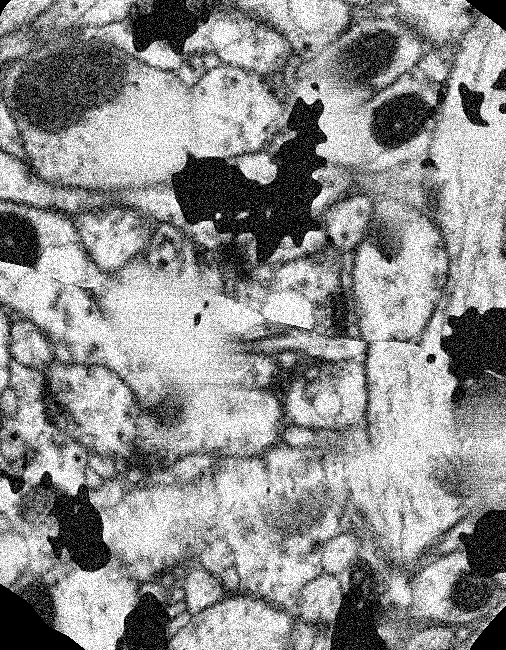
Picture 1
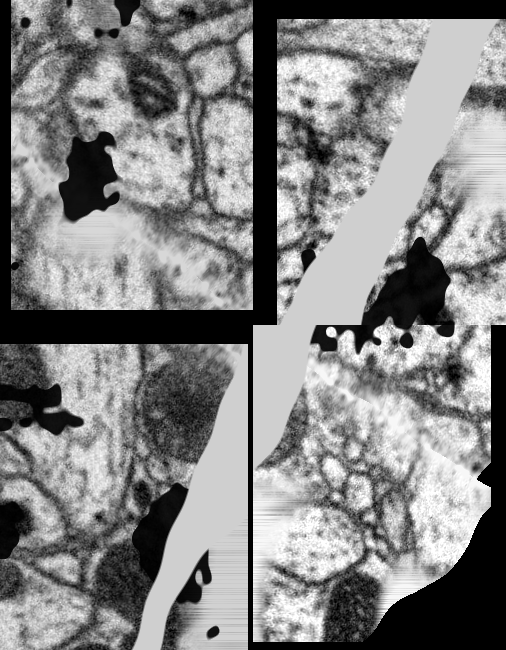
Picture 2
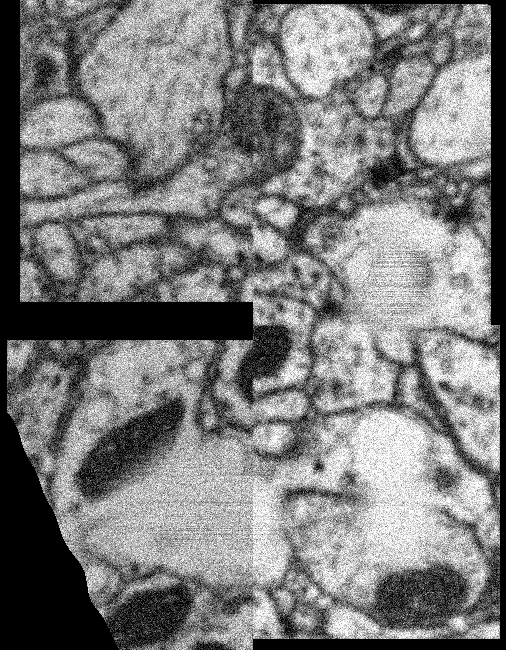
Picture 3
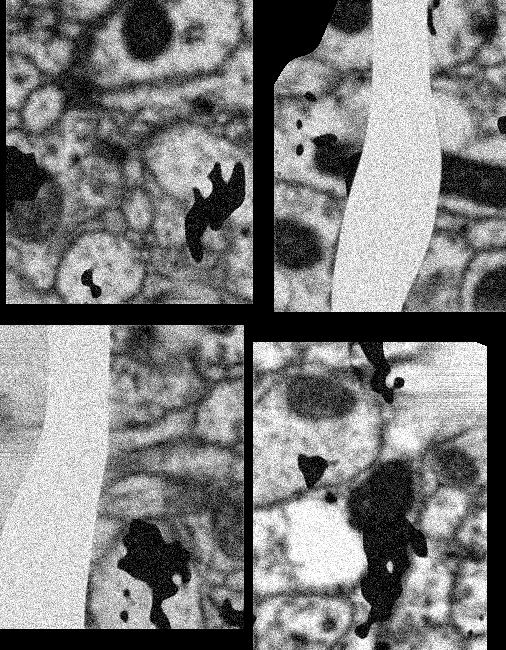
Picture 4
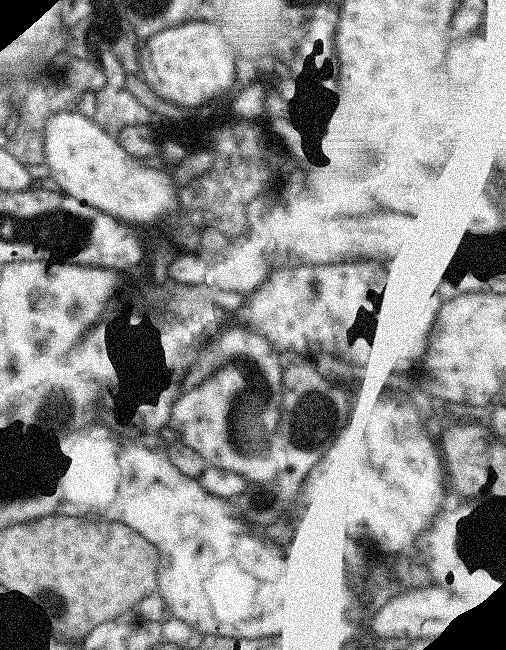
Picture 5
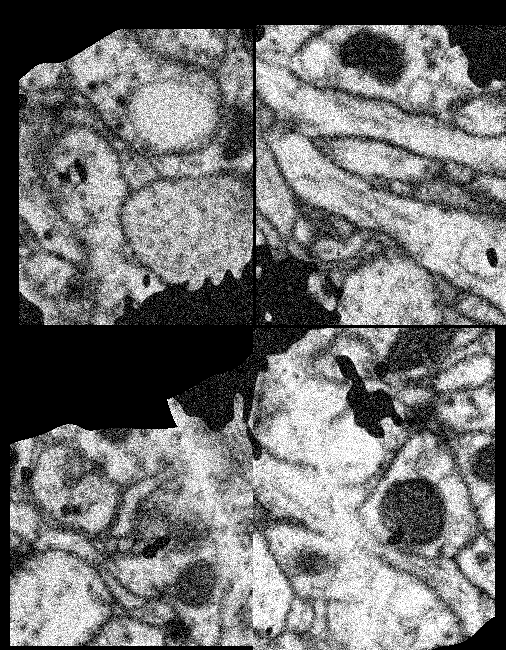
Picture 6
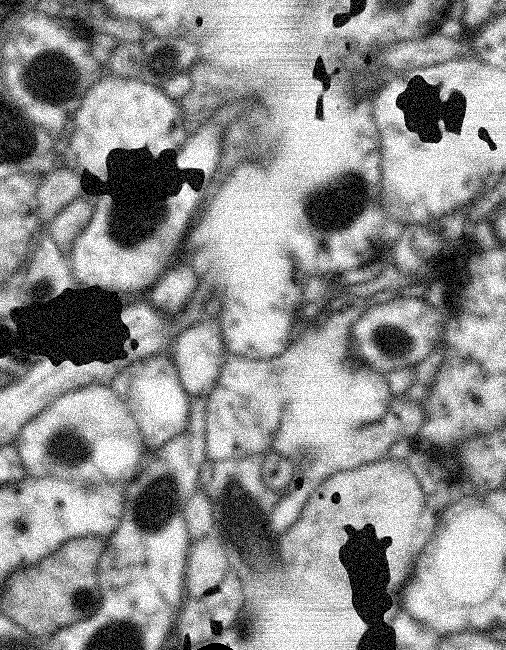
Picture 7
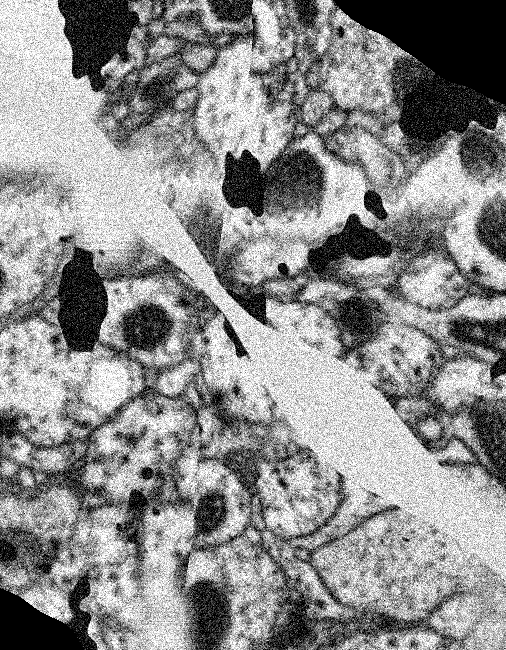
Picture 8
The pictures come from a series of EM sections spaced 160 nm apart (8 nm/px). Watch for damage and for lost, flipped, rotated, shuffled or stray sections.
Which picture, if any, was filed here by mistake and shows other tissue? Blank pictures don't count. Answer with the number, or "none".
none

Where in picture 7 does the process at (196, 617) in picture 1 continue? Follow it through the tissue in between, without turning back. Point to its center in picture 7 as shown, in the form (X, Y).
(123, 126)

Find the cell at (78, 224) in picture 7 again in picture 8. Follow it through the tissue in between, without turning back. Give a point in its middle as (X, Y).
(385, 170)

